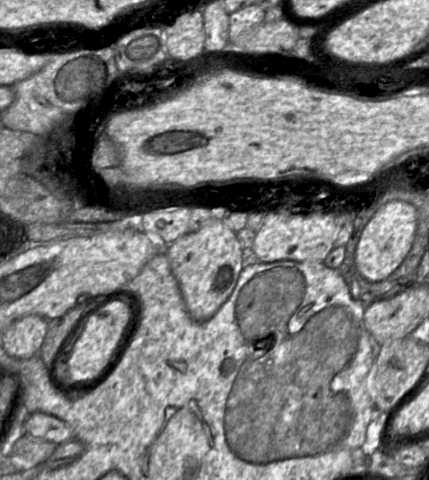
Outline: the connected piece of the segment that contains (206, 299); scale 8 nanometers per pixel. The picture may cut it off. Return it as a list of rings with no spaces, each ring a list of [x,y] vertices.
[[[211,217],[195,232],[189,232],[166,246],[166,255],[176,278],[190,317],[197,322],[209,320],[232,294],[243,269],[243,248],[236,232],[229,229],[220,219]]]

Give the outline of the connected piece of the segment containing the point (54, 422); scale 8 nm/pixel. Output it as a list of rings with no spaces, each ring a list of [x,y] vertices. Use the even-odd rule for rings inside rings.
[[[35,412],[26,417],[24,434],[56,445],[75,439],[74,431],[68,423],[42,412]]]

